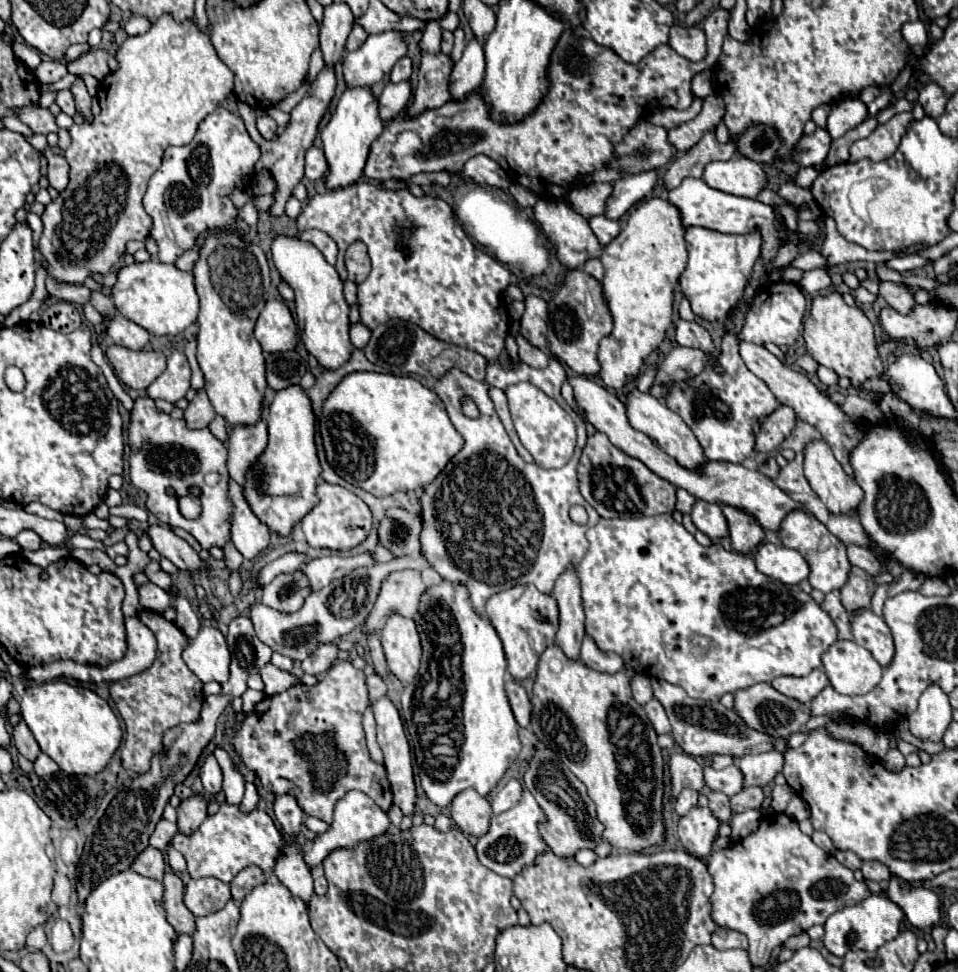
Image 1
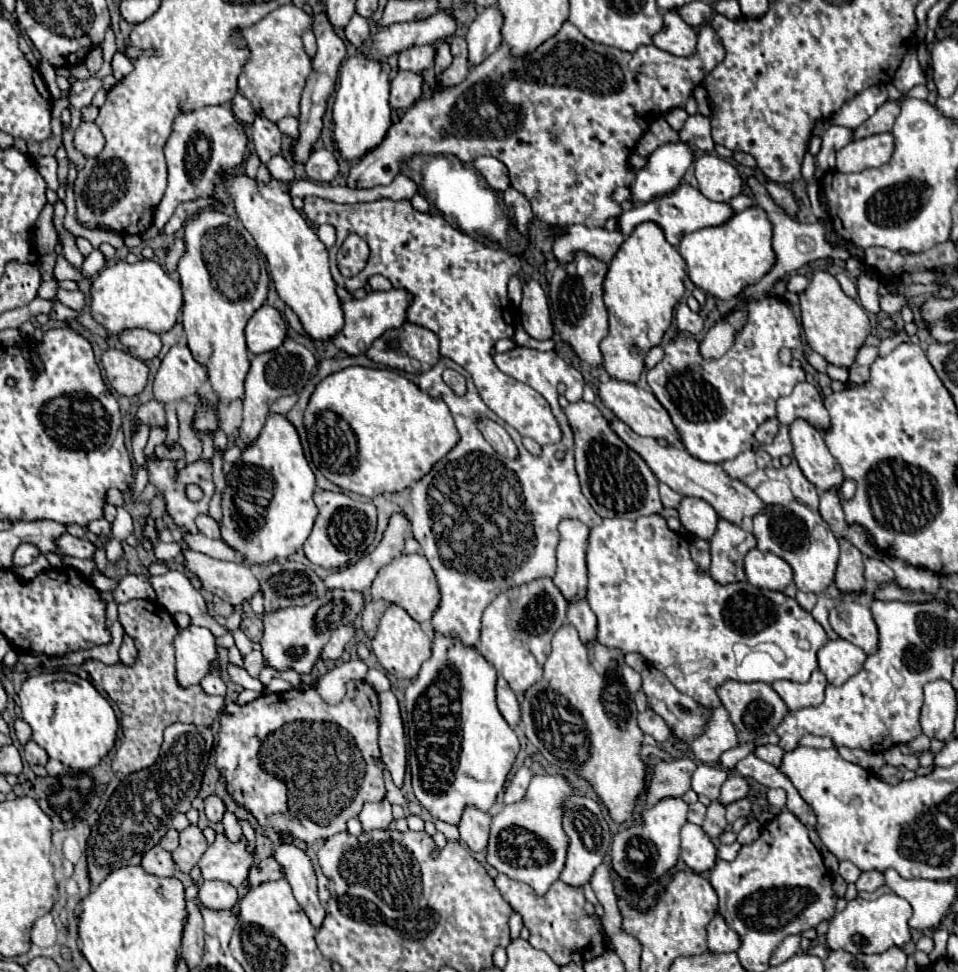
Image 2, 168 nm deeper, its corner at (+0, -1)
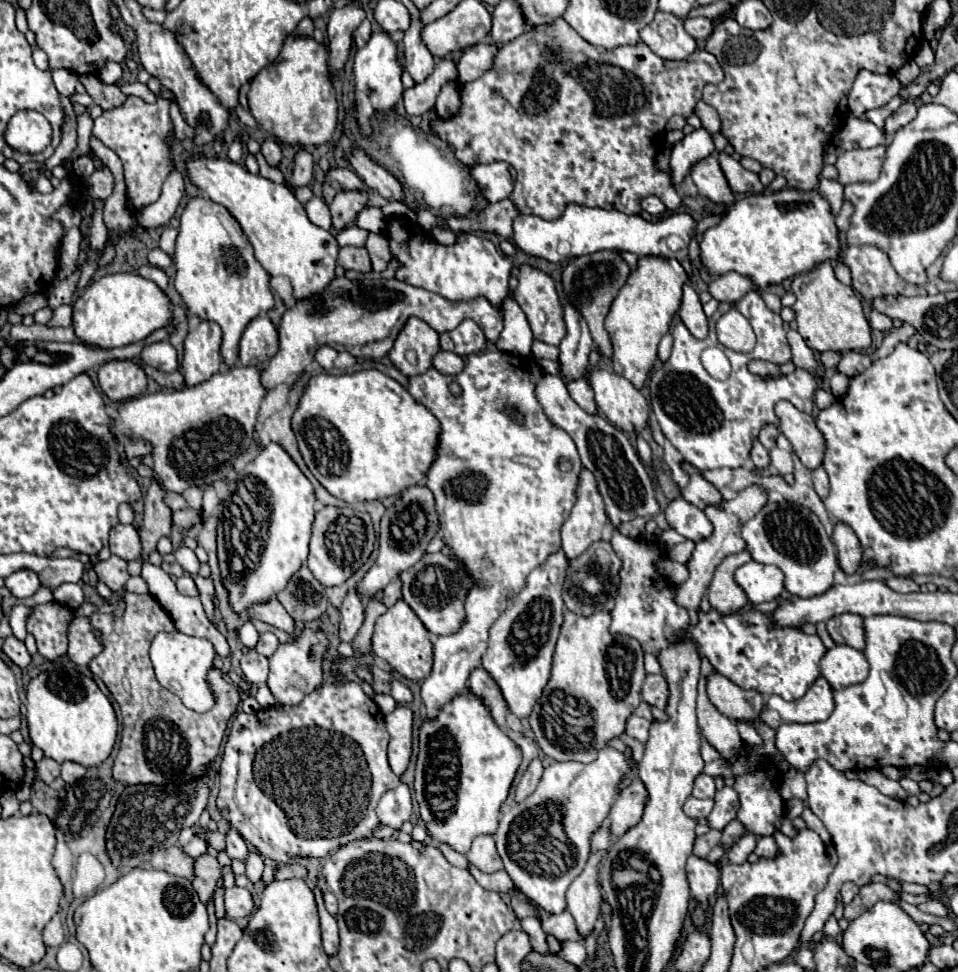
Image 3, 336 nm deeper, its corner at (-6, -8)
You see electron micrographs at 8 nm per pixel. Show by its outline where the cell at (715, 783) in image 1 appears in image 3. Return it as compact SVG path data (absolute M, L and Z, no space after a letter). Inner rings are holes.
M700 774L694 780L694 792L692 792L692 796L696 796L696 798L714 798L714 794L716 794L714 778L706 776L706 774Z

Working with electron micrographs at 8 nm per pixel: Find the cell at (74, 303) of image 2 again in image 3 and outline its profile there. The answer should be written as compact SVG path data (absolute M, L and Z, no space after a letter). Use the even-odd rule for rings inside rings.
M60 306L52 312L52 318L48 320L46 326L60 328L60 326L70 326L70 324L72 324L72 308L70 306Z

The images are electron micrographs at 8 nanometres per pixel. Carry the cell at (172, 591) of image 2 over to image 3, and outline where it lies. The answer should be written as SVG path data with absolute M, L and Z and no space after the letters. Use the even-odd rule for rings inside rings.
M184 574L182 578L178 578L176 580L176 588L184 596L198 596L198 588L196 588L196 584L194 584L194 580L192 580L190 574Z

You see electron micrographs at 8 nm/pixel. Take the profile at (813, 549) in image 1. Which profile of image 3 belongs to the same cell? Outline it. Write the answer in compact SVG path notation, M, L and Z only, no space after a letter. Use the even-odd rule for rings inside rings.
M768 502L748 524L744 524L742 538L754 562L772 564L784 572L786 592L800 598L812 598L832 588L834 572L838 570L836 550L818 516L808 508Z

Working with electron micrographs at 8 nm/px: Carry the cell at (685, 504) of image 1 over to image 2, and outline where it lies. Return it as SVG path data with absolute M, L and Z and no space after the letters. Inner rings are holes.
M660 483L660 499L662 499L664 507L672 507L672 509L676 509L676 507L680 505L680 501L682 501L682 495L678 495L676 491L672 491L668 485Z

